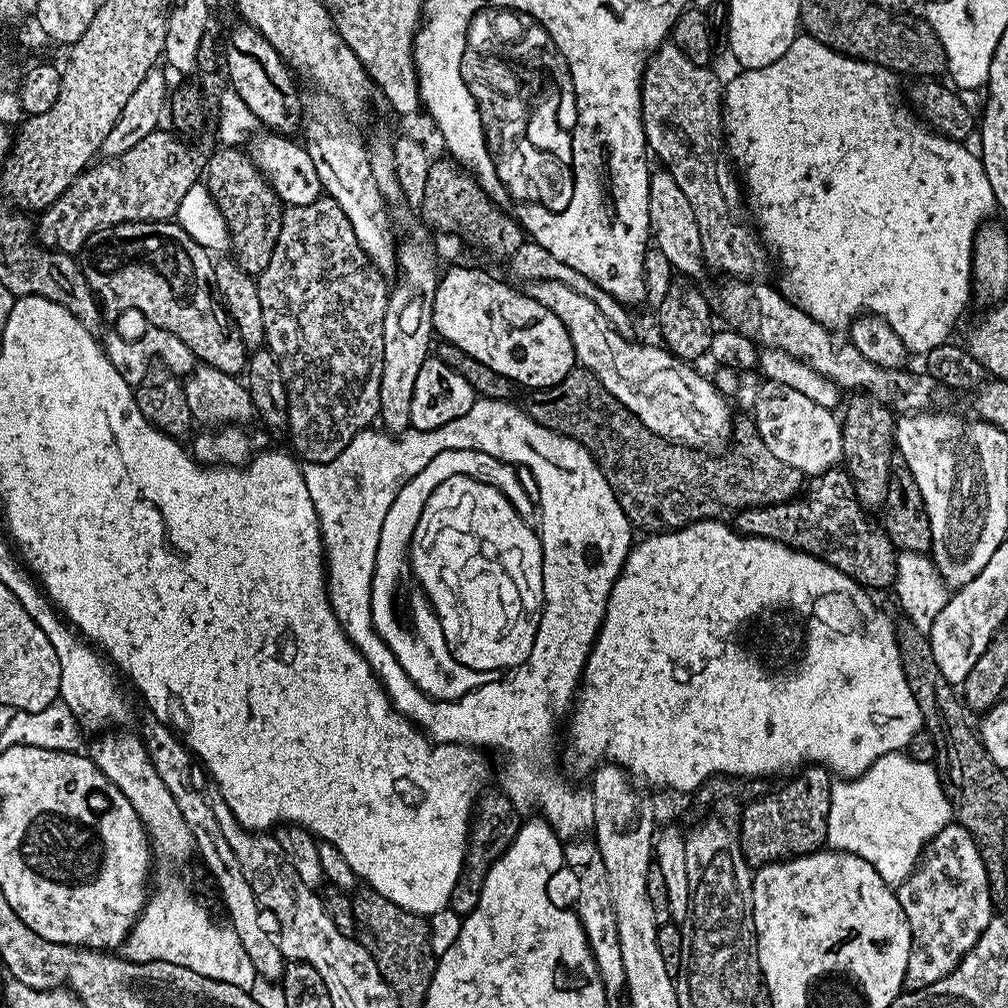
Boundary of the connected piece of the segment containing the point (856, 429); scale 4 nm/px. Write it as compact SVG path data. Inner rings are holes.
M853 393L845 403L841 417L843 454L845 471L855 486L856 499L865 511L879 511L888 493L891 476L892 457L895 449L896 416L891 408L877 402L872 395Z

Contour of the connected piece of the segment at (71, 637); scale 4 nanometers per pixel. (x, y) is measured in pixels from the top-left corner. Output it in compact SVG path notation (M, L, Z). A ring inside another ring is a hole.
M24 594L20 596L20 601L22 606L26 606L26 614L30 614L30 618L34 618L34 622L38 622L42 632L50 638L50 642L54 646L54 654L58 654L60 663L59 699L74 714L81 729L88 731L89 728L90 731L96 732L95 734L100 734L113 726L127 725L124 723L128 720L128 704L124 701L124 696L120 693L115 678L112 677L107 666L100 661L101 653L91 643L81 639L65 623L61 613L57 611L47 595L39 595L27 596Z

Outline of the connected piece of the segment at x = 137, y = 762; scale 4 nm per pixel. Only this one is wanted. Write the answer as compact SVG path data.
M108 730L99 737L100 740L90 751L90 759L106 774L122 794L126 794L128 801L134 806L134 810L140 815L144 824L144 831L148 833L153 845L161 844L164 849L158 852L158 864L161 864L160 877L154 880L154 898L149 899L144 905L144 911L128 934L128 939L122 948L122 955L126 960L137 962L150 962L161 960L162 962L174 962L178 966L192 968L194 974L202 974L206 978L225 980L234 986L245 990L255 989L258 977L254 970L254 962L250 962L250 954L242 950L242 942L238 942L238 934L227 923L216 925L216 920L195 900L188 896L188 884L172 868L180 868L197 851L196 842L190 832L190 826L186 818L182 818L182 810L178 810L178 802L174 802L174 794L166 790L166 782L156 769L156 763L152 760L149 747L141 740L134 738L128 730Z

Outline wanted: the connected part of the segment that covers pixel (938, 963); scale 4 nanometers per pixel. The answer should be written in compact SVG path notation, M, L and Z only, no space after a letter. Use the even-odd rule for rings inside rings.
M955 822L946 825L924 847L924 853L920 855L916 869L900 883L895 893L906 914L906 922L912 935L910 958L906 962L904 975L904 988L909 992L922 990L938 982L938 978L946 978L946 974L954 971L960 965L962 957L976 945L978 938L988 929L988 923L994 915L994 897L990 890L986 866L982 862L982 854L971 834Z

